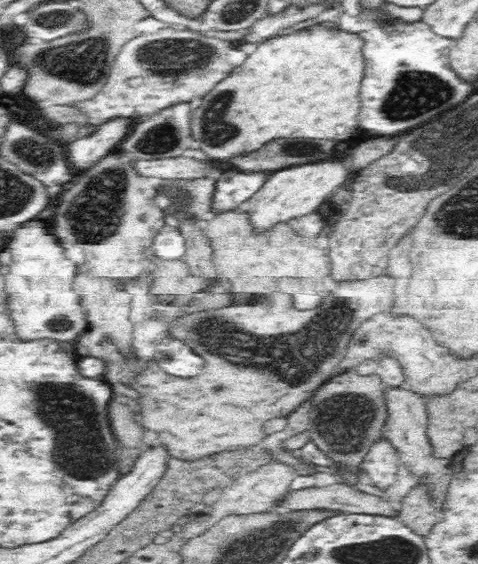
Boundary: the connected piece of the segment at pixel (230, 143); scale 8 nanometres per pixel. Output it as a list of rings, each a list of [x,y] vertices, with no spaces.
[[[316,24],[307,29],[300,30],[296,35],[288,35],[288,37],[280,37],[278,39],[268,39],[264,43],[258,45],[258,49],[248,55],[248,59],[242,65],[233,69],[232,76],[220,81],[216,84],[210,93],[202,98],[202,103],[191,112],[191,137],[195,144],[206,153],[206,157],[216,166],[224,169],[230,167],[232,161],[236,157],[242,157],[246,153],[254,153],[268,145],[274,139],[338,139],[338,141],[346,141],[350,139],[356,129],[358,129],[358,111],[360,111],[360,81],[364,79],[364,58],[362,57],[363,41],[356,37],[356,33],[342,31],[336,27],[326,27],[322,24]]]

